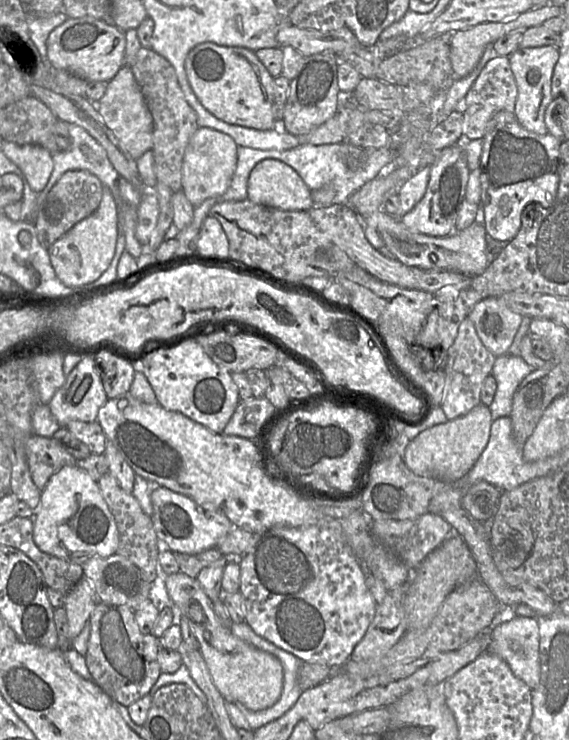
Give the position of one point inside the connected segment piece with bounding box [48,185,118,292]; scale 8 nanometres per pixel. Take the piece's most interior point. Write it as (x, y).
(79, 257)

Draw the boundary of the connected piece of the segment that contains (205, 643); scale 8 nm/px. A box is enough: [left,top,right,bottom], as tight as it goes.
[165,572,284,711]

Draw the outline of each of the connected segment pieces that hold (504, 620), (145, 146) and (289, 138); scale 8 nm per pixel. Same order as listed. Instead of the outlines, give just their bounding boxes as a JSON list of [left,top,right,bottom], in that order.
[[488,606,540,690],[97,65,153,161],[198,100,299,151]]

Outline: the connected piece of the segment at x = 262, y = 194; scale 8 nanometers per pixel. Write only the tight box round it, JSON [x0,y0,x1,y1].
[247,159,314,211]

